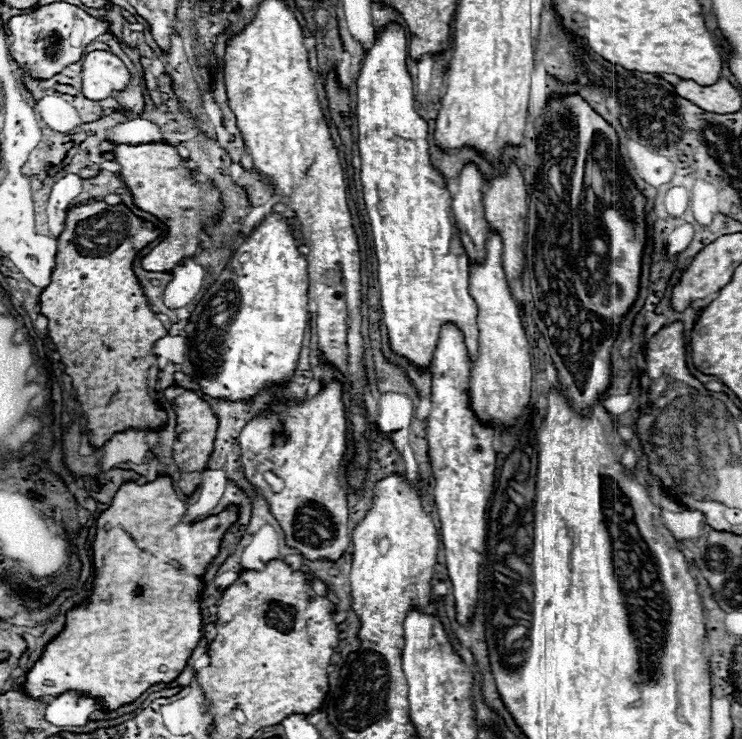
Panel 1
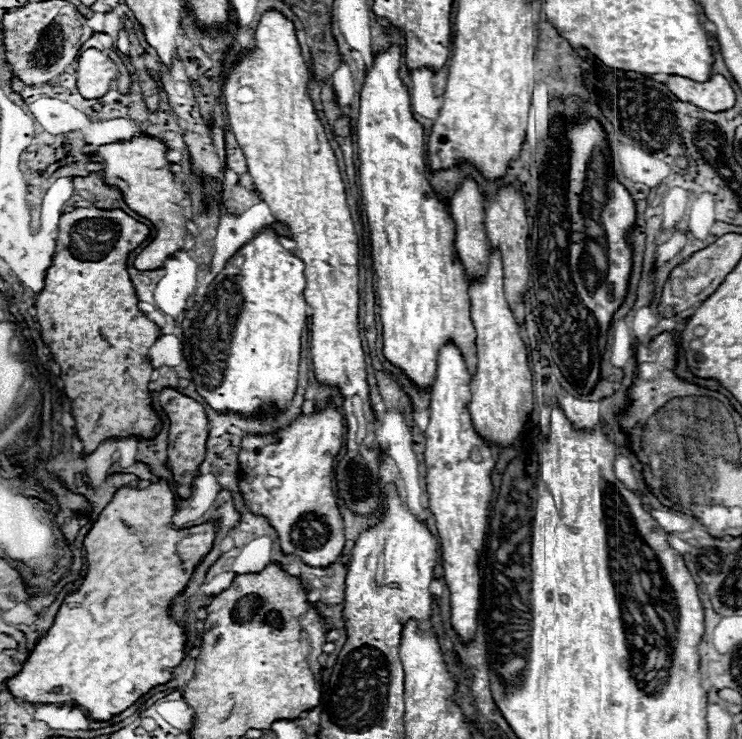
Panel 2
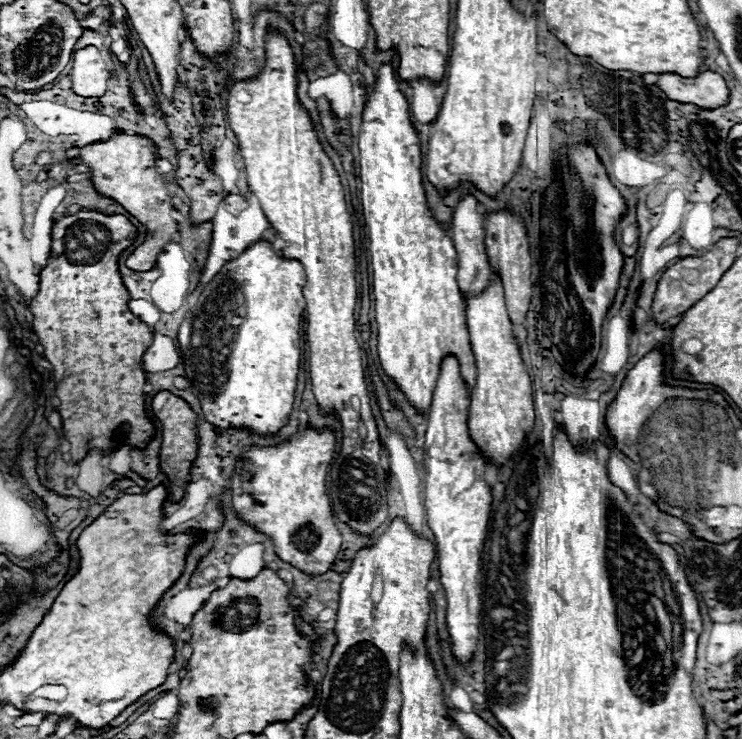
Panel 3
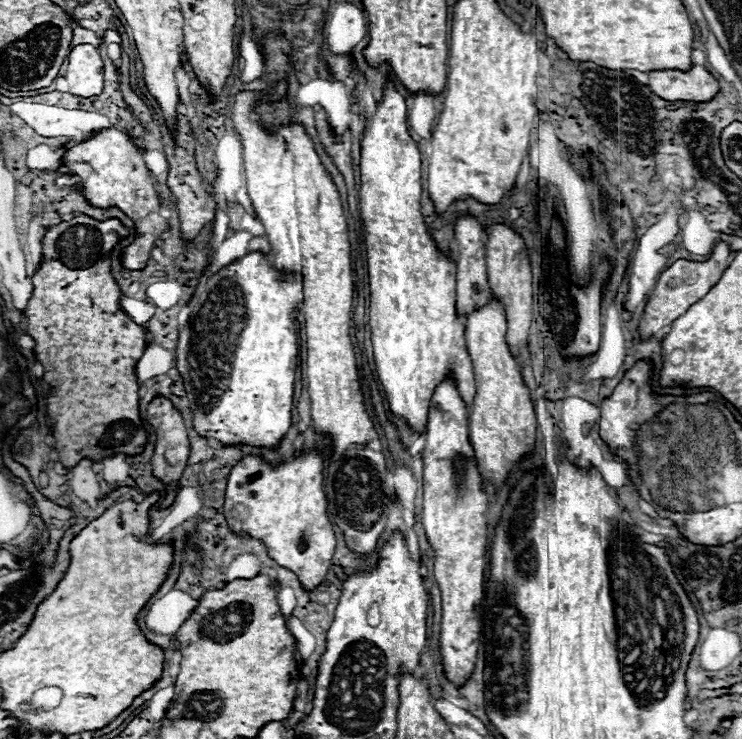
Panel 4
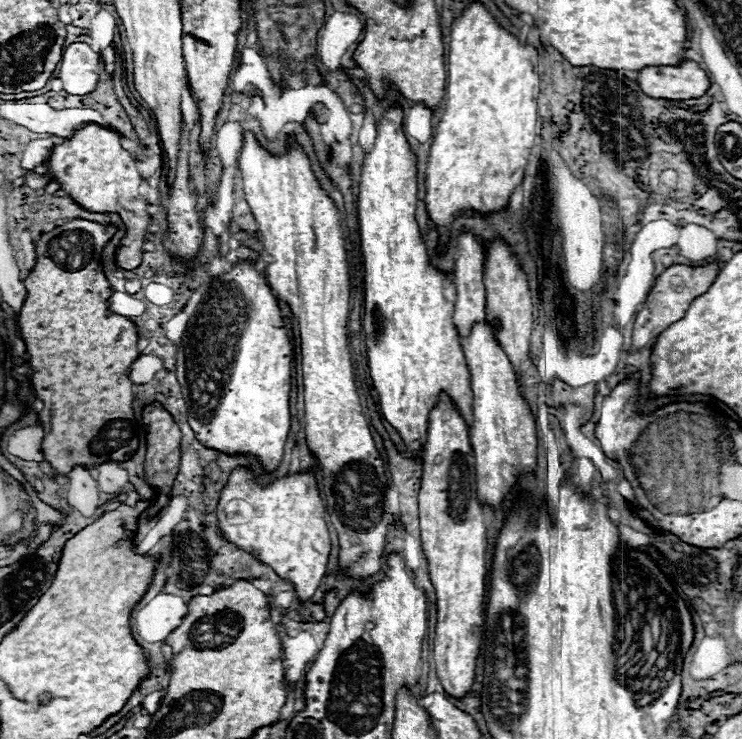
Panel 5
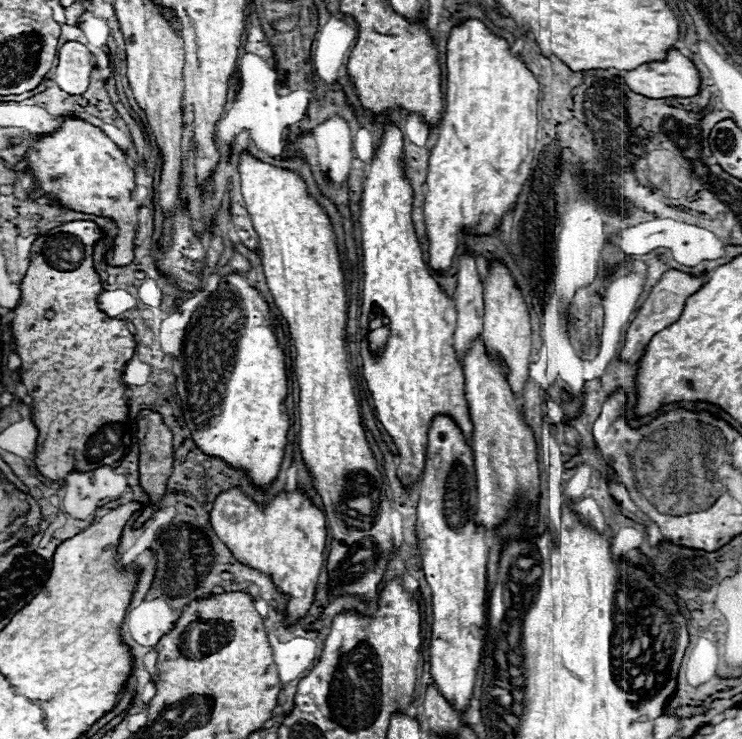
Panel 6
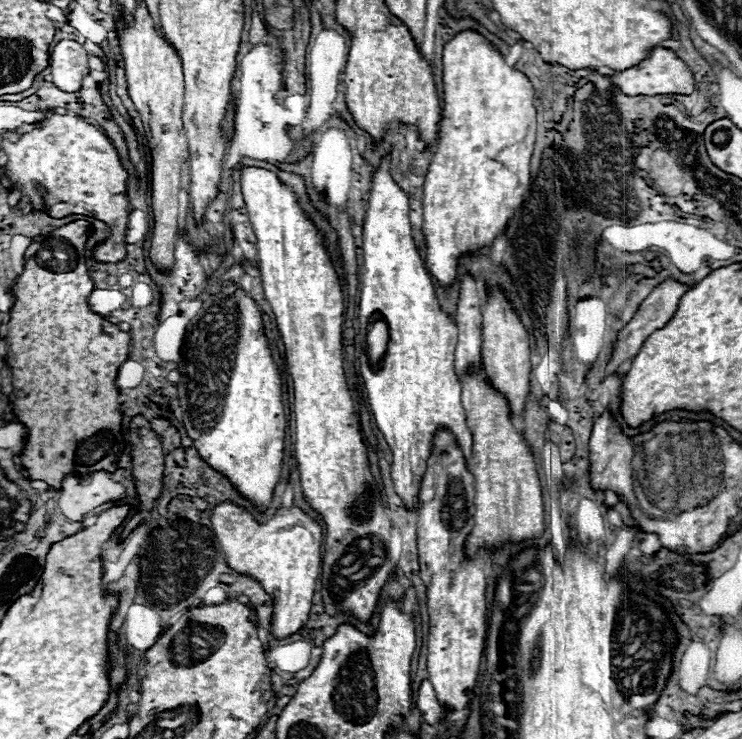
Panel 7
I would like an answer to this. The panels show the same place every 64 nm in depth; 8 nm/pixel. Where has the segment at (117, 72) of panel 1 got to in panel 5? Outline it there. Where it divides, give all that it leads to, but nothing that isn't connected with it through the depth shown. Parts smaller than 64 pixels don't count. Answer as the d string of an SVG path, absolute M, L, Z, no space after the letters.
M74 42L62 52L58 78L62 80L68 94L84 96L96 88L100 66L98 54L92 52L88 44Z

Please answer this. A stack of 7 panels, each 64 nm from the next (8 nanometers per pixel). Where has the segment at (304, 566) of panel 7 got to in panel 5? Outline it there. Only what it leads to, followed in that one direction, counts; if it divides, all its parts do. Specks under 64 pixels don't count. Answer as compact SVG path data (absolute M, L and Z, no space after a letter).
M238 468L220 492L216 518L220 534L270 566L282 580L288 580L302 604L314 596L328 566L330 532L326 508L312 474L288 474L270 484L258 484L248 468Z

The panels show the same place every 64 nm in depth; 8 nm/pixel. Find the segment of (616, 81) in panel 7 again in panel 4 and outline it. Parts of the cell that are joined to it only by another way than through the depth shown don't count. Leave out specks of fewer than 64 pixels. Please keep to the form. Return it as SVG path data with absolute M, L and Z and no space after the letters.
M692 64L690 70L650 70L648 84L652 94L674 100L692 100L706 102L718 92L716 78L698 64Z

